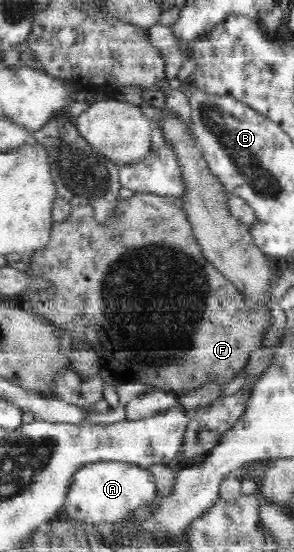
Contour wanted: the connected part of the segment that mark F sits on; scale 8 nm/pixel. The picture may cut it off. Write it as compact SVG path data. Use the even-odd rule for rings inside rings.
M139 194L127 199L119 199L116 201L113 217L107 219L105 223L99 221L97 213L94 213L93 206L73 206L71 208L69 219L63 223L54 223L51 228L49 243L35 250L31 261L29 261L29 269L31 273L43 273L43 277L51 277L51 281L55 281L55 285L50 285L51 289L45 288L43 293L27 293L22 294L27 309L33 309L34 313L42 314L47 321L54 321L59 329L67 329L71 332L73 340L83 340L85 337L85 327L91 327L99 333L99 337L103 337L103 329L105 335L111 339L111 343L91 343L89 347L95 347L95 351L101 357L101 369L107 370L113 379L123 382L139 382L153 389L163 390L177 393L189 393L197 387L201 387L203 383L229 383L235 377L235 374L245 369L248 362L248 354L261 347L265 329L269 327L269 323L273 318L269 315L269 311L262 305L254 305L250 301L250 297L246 297L242 290L239 290L234 282L229 281L207 258L202 254L201 246L198 244L192 226L188 222L187 215L183 211L183 200L177 197L169 197L168 195L155 194Z

